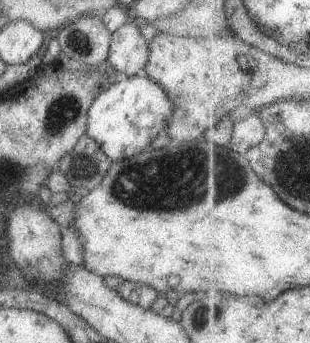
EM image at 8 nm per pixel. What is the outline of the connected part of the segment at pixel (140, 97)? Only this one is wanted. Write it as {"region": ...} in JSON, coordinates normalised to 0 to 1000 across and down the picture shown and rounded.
{"region":[[[468,216],[390,222],[332,271],[323,271],[284,318],[277,382],[323,437],[361,469],[413,466],[474,437],[519,382],[532,382],[555,347],[555,294],[535,265]]]}

